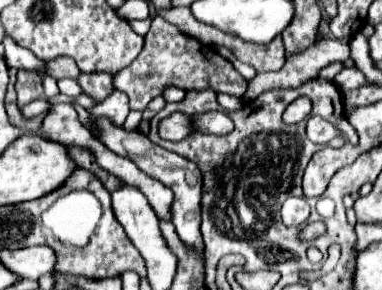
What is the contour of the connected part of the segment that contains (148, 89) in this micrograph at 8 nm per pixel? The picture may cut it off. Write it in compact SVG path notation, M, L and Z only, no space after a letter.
M152 23L150 31L144 35L144 49L142 53L120 73L114 77L114 87L124 91L130 97L132 111L144 111L146 105L164 93L168 87L178 89L214 89L216 93L228 93L234 97L242 97L246 93L246 79L234 69L234 65L224 59L216 49L202 45L198 39L184 35L178 31L176 25Z

